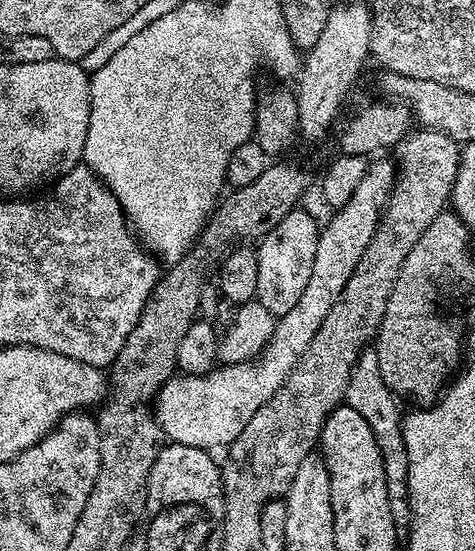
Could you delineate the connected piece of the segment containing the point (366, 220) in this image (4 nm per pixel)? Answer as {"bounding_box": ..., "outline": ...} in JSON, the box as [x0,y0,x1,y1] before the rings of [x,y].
{"bounding_box":[154,157,395,449],"outline":[[[388,157],[372,162],[367,164],[363,177],[357,180],[355,191],[344,206],[335,212],[336,216],[328,224],[323,224],[310,281],[306,281],[306,289],[302,297],[298,297],[294,309],[277,318],[274,333],[264,350],[255,359],[245,363],[225,363],[207,375],[173,374],[162,385],[154,400],[154,414],[156,424],[171,442],[205,449],[227,448],[238,433],[246,429],[250,417],[254,417],[254,413],[278,393],[288,374],[296,368],[302,353],[306,353],[310,341],[314,341],[314,333],[322,329],[330,305],[334,305],[358,261],[362,261],[362,253],[366,253],[366,245],[370,245],[383,210],[388,206],[395,183],[395,162]]]}

